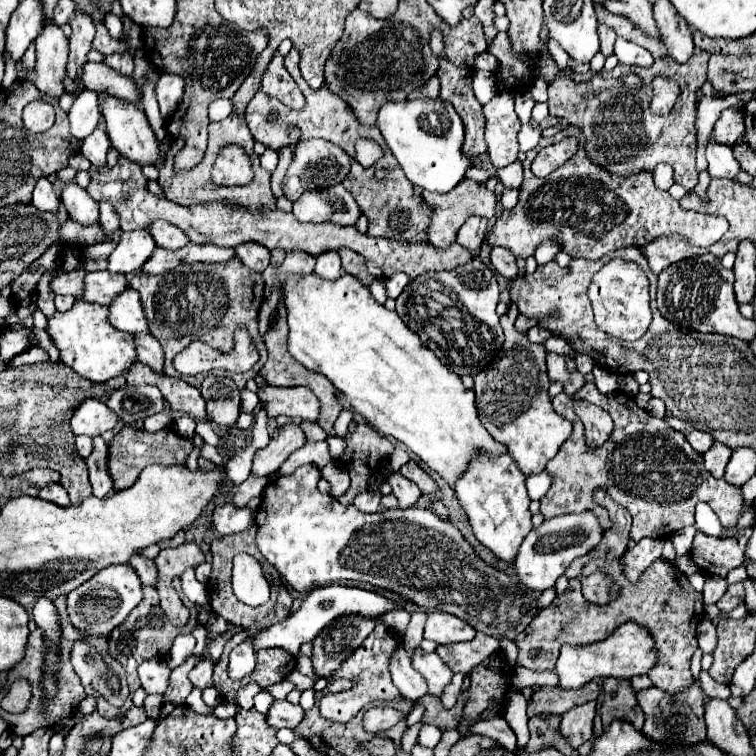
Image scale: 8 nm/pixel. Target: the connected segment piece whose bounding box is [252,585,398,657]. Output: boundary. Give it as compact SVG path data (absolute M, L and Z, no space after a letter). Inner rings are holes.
M344 585L318 587L318 589L310 591L310 595L302 601L302 605L296 613L292 613L290 617L286 617L280 623L274 623L274 625L262 629L258 635L254 635L252 645L256 651L280 647L280 649L288 651L290 655L297 657L300 643L312 641L314 635L318 635L318 631L322 631L322 627L328 627L334 619L338 619L342 615L352 615L352 613L374 617L374 615L382 615L394 607L398 607L398 605L394 605L392 601L388 601L384 595L380 595L376 591L366 591L366 589L358 589L358 587L344 587Z

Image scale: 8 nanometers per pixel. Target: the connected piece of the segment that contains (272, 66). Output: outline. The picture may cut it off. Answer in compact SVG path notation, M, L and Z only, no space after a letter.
M276 51L272 61L268 63L268 69L262 77L262 93L276 97L290 109L302 109L304 107L304 95L298 89L296 81L290 77L290 73L284 67L284 57Z

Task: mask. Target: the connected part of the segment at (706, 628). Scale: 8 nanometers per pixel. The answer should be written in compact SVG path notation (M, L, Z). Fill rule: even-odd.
M703 618L697 629L698 645L703 653L712 654L717 647L716 625L711 620Z

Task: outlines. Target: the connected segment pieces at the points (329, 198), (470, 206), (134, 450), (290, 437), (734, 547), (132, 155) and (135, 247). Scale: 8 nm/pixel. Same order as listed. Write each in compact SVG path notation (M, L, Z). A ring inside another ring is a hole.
M342 185L326 191L306 191L306 195L294 201L292 213L298 221L336 223L344 227L356 225L358 217L362 215L358 203Z
M464 179L458 187L454 187L454 191L446 193L446 195L434 195L430 191L422 191L422 197L430 203L430 207L434 207L434 219L428 227L428 235L430 235L430 243L438 249L448 249L458 235L458 229L462 227L462 223L472 217L472 215L482 215L486 219L494 217L496 213L496 193L488 191L488 189L480 189L476 181L472 179Z
M126 425L120 429L114 439L110 441L110 451L108 451L108 473L114 483L114 491L124 491L128 489L140 475L140 471L146 465L160 463L160 465L184 465L188 453L192 451L192 441L176 435L170 429L162 429L156 433L146 433L138 431L132 425Z
M294 423L276 429L274 435L276 437L270 439L268 447L258 449L254 455L252 475L256 477L270 477L272 473L276 473L284 459L288 459L296 449L300 449L306 443L302 429Z
M752 527L740 529L730 539L708 537L698 531L694 535L690 557L702 573L726 577L730 569L744 563L744 549L746 549L750 535L752 535Z
M104 97L100 101L100 107L102 107L102 117L106 121L106 133L112 141L112 145L124 155L128 157L130 161L136 161L138 165L146 165L146 163L152 163L152 165L158 165L162 163L162 151L160 151L160 141L156 139L144 111L140 111L136 105L130 105L122 99L116 99L116 97Z
M146 229L122 233L116 249L108 257L108 269L112 273L136 273L150 259L156 243Z

